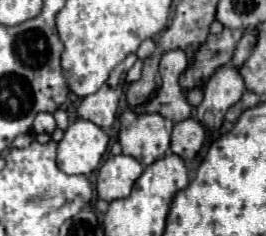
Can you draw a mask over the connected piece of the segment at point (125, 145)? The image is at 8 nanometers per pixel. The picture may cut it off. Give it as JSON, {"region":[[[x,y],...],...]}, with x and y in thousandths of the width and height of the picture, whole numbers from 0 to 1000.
{"region":[[[477,449],[447,492],[447,610],[462,627],[462,653],[515,669],[530,703],[568,703],[583,678],[605,678],[620,661],[620,644],[635,636],[643,551],[650,551],[650,517],[628,508],[620,492],[560,483],[560,475],[508,483],[500,449]]]}

